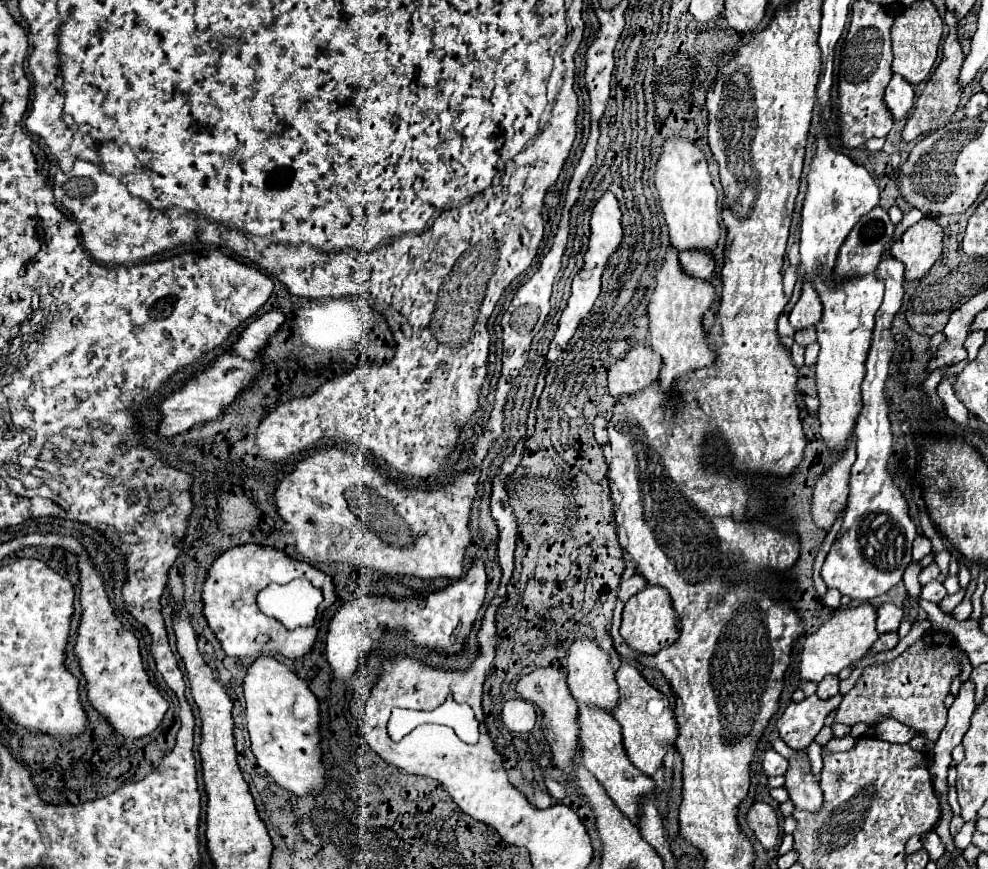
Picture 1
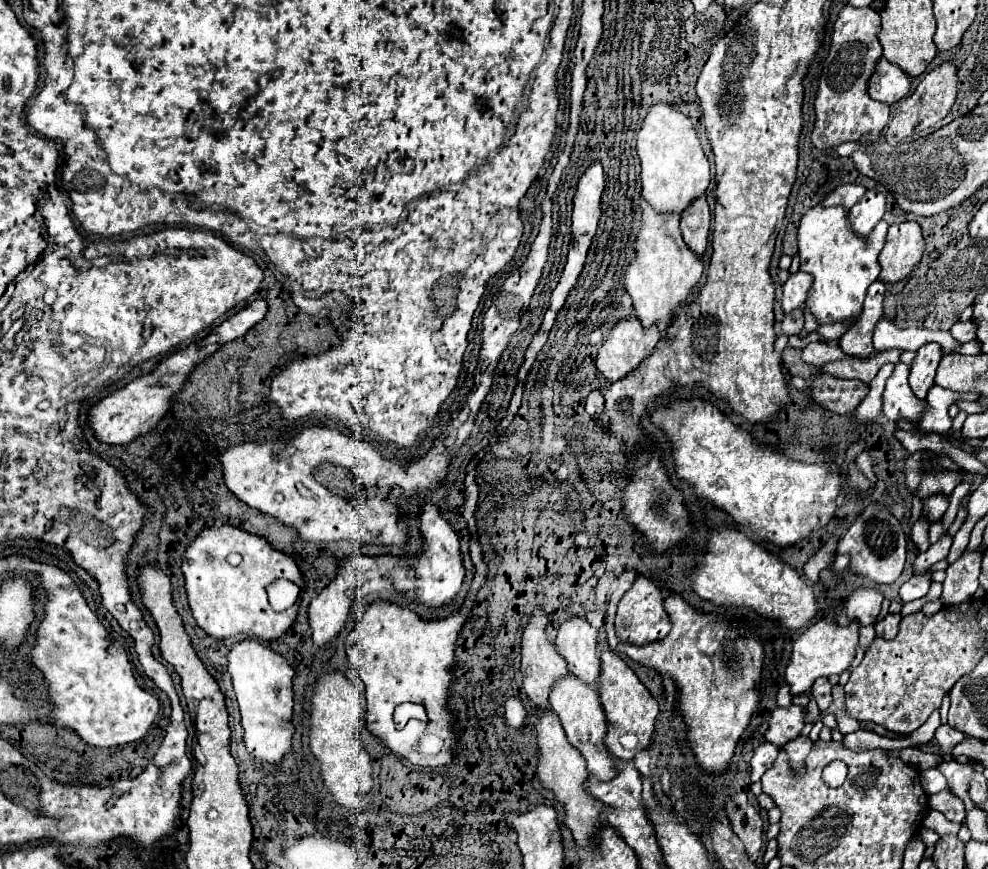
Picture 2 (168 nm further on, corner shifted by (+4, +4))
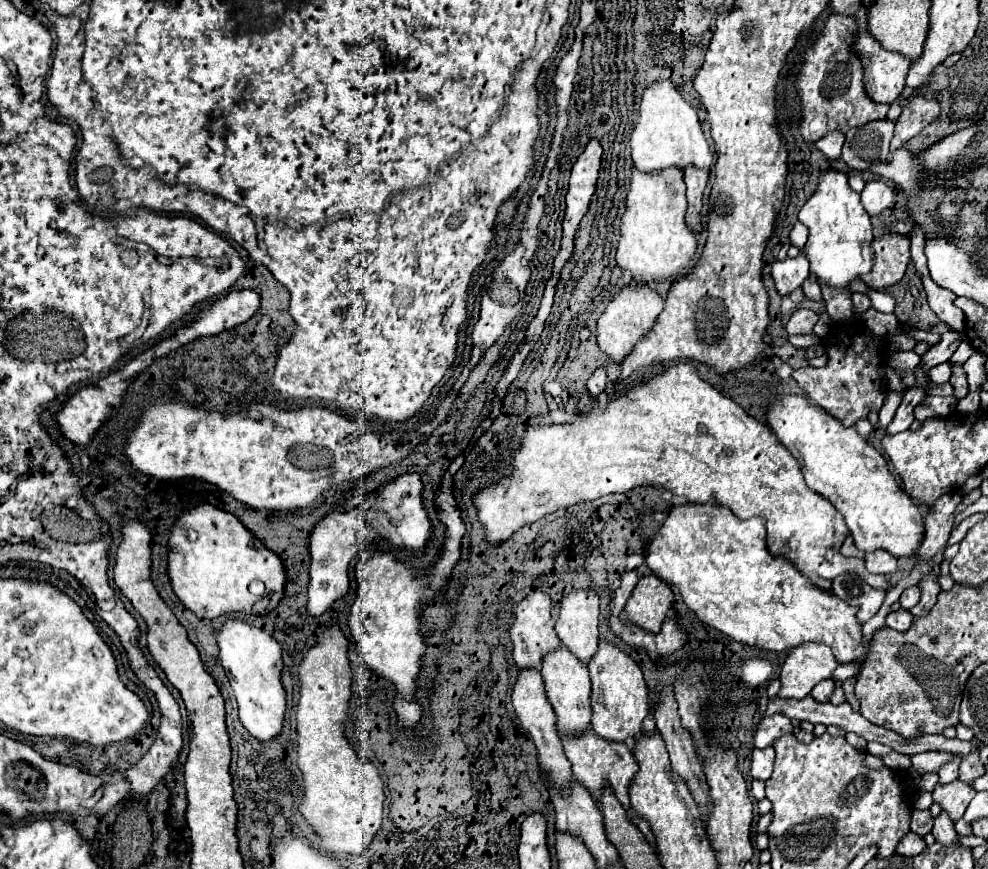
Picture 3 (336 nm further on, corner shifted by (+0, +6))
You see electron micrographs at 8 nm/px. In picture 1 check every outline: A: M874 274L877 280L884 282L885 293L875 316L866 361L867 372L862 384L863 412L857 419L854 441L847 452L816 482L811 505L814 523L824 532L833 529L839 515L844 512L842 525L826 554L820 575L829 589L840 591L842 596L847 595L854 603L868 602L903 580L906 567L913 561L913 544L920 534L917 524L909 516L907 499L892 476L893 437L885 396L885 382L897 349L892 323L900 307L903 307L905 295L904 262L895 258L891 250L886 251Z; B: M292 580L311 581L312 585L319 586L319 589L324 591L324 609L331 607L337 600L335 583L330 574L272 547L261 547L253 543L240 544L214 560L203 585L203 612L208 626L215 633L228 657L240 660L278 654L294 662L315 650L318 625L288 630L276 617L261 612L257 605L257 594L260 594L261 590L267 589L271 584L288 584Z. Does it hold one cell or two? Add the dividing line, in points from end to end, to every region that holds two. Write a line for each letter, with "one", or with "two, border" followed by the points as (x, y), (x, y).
A: two, border (854, 441), (856, 457), (850, 467), (844, 512)
B: one

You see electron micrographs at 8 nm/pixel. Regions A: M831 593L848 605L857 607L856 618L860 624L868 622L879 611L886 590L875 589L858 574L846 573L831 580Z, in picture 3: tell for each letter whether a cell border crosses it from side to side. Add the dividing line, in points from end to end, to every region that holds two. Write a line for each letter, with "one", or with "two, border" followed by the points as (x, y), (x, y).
A: one

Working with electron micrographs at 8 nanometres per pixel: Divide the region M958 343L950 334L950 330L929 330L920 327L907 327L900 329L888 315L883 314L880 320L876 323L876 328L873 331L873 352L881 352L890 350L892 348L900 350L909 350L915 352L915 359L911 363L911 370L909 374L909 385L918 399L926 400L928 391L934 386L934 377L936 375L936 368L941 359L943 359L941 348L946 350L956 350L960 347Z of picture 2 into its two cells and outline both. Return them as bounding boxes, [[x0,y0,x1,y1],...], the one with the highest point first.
[[873,314,960,352],[909,342,943,400]]

